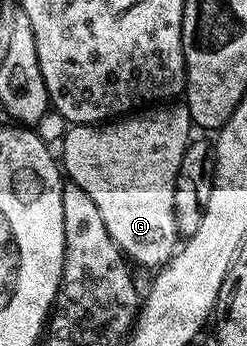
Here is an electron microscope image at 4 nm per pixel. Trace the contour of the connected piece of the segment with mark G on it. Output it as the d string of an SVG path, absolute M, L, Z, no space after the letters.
M173 102L100 124L74 124L61 144L59 160L64 175L87 190L95 206L99 206L99 215L113 243L142 269L160 268L179 247L173 213L175 180L191 141L189 128L189 109L184 103Z

